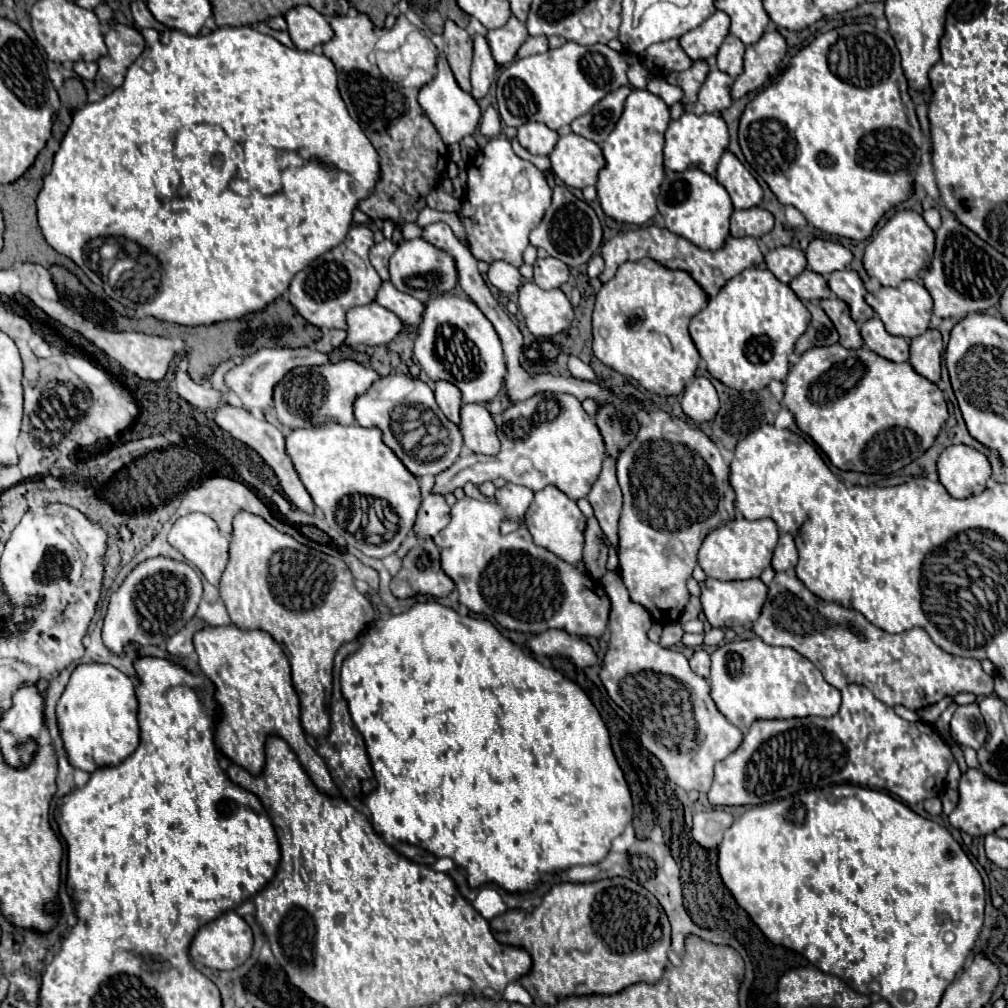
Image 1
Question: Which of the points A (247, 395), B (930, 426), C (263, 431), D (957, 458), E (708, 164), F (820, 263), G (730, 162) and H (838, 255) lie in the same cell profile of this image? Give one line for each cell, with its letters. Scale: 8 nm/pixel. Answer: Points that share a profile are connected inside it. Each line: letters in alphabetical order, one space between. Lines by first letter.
A
B
C
D
E
F H
G

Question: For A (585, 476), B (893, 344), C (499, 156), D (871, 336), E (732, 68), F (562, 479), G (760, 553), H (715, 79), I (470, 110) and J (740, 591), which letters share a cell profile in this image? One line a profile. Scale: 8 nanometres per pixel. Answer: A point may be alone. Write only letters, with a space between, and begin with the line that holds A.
A F
B D
C
E
G
H
I
J

